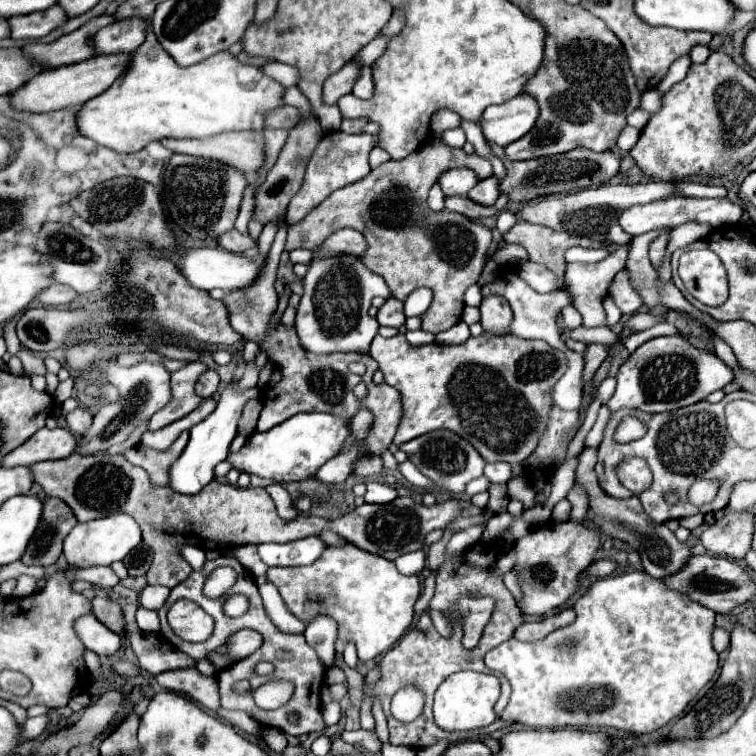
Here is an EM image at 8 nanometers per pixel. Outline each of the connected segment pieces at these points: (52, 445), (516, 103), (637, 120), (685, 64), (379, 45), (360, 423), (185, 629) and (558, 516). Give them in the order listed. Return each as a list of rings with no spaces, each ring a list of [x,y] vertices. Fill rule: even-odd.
[[[40,429],[2,459],[2,467],[28,467],[38,461],[56,461],[72,455],[72,433],[68,429]]]
[[[518,95],[502,105],[490,105],[482,117],[480,127],[488,143],[506,147],[508,143],[526,135],[538,117],[538,105],[528,95]]]
[[[636,109],[636,111],[626,119],[626,123],[628,123],[628,125],[632,125],[632,127],[636,127],[636,129],[642,129],[642,127],[648,123],[648,119],[650,119],[650,115],[648,115],[646,111]]]
[[[682,55],[682,57],[678,57],[672,65],[670,65],[670,69],[668,69],[668,73],[666,73],[666,77],[662,79],[662,83],[658,85],[658,89],[662,91],[662,93],[666,93],[674,83],[678,83],[680,79],[684,79],[684,75],[688,73],[688,67],[690,67],[690,57],[688,55]]]
[[[391,36],[376,37],[366,46],[364,46],[352,59],[352,61],[363,66],[371,66],[374,61],[376,61],[376,59],[378,59],[378,57],[384,53],[390,39]]]
[[[365,408],[360,409],[351,421],[351,430],[358,437],[358,439],[364,439],[366,435],[366,427],[371,427],[373,421],[373,415]]]
[[[178,601],[168,611],[168,623],[180,639],[206,641],[214,629],[214,621],[196,603]]]
[[[564,499],[564,501],[556,503],[554,513],[552,513],[552,519],[554,519],[554,521],[566,521],[568,515],[570,515],[570,501]]]

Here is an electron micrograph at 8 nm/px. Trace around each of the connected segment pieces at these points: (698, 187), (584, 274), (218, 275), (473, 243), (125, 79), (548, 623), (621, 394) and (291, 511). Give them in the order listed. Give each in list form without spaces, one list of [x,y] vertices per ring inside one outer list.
[[[678,183],[678,189],[686,197],[724,197],[724,185],[702,185],[702,183]]]
[[[628,245],[614,251],[610,257],[596,265],[584,263],[568,263],[566,265],[566,291],[572,297],[572,305],[582,315],[586,327],[604,325],[606,313],[602,307],[602,299],[608,295],[610,281],[618,271],[624,269]]]
[[[278,217],[274,219],[272,223],[266,223],[264,225],[264,231],[260,235],[260,241],[258,241],[258,249],[260,249],[260,255],[256,259],[246,259],[246,257],[240,257],[238,253],[230,253],[222,247],[192,247],[192,249],[182,249],[180,251],[180,273],[182,277],[192,285],[192,287],[198,287],[198,289],[214,289],[214,287],[220,287],[224,291],[230,291],[230,289],[242,289],[242,287],[248,287],[262,263],[264,263],[264,257],[274,241],[274,235],[276,235],[276,229],[284,223],[284,217]]]
[[[430,145],[424,149],[414,151],[406,159],[400,161],[388,161],[380,165],[378,169],[370,171],[366,179],[360,179],[358,183],[346,185],[338,191],[334,191],[330,197],[326,197],[318,207],[314,207],[302,221],[294,223],[288,227],[288,239],[286,239],[286,251],[292,249],[318,249],[318,245],[324,243],[332,231],[342,229],[342,227],[352,227],[358,229],[366,241],[368,241],[368,251],[360,257],[370,271],[378,273],[384,277],[392,297],[404,301],[408,293],[412,293],[418,287],[428,287],[434,293],[434,299],[426,313],[422,315],[422,329],[430,333],[440,333],[450,327],[454,327],[460,321],[460,313],[464,307],[462,295],[466,287],[478,281],[482,267],[486,263],[488,247],[492,243],[492,233],[430,233],[430,207],[426,203],[428,191],[434,185],[434,181],[448,169],[452,167],[468,167],[480,175],[480,179],[493,175],[493,167],[488,159],[472,153],[466,155],[462,149],[452,149],[448,145]]]
[[[148,25],[146,41],[130,55],[130,63],[124,69],[124,73],[104,93],[90,99],[76,111],[76,127],[82,137],[88,137],[116,153],[134,153],[146,147],[148,143],[160,141],[164,137],[202,139],[222,131],[262,131],[264,113],[268,109],[284,105],[280,99],[282,91],[284,87],[280,83],[266,77],[258,67],[242,65],[228,51],[216,53],[190,67],[178,67],[174,59],[156,41],[152,25]]]
[[[562,609],[560,613],[544,617],[540,621],[528,621],[528,623],[518,625],[516,631],[514,631],[514,639],[518,639],[518,641],[530,641],[530,643],[542,641],[550,631],[560,629],[564,625],[570,625],[574,619],[576,619],[574,609]]]
[[[680,335],[656,337],[640,345],[620,367],[618,385],[610,401],[606,403],[610,411],[630,407],[646,413],[674,411],[698,401],[704,401],[710,393],[724,389],[734,381],[734,373],[724,365],[718,355],[692,347]]]
[[[280,483],[268,485],[266,491],[268,491],[268,495],[274,499],[274,503],[276,503],[276,511],[278,511],[278,515],[280,515],[282,519],[292,521],[292,519],[296,519],[296,517],[300,515],[300,513],[296,511],[296,507],[294,507],[294,503],[292,503],[288,491],[286,491]]]

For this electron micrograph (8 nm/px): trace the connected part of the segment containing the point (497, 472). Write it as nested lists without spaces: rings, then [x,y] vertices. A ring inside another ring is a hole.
[[[488,463],[484,475],[492,483],[506,483],[510,479],[510,465],[508,463]]]

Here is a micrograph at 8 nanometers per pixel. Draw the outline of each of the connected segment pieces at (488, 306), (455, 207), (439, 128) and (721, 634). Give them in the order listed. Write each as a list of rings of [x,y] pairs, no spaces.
[[[488,295],[480,303],[480,323],[484,331],[494,335],[504,335],[512,319],[510,305],[500,295]]]
[[[446,197],[446,209],[448,211],[462,213],[468,219],[488,217],[488,215],[494,215],[496,213],[494,207],[482,207],[482,205],[474,203],[474,201],[470,201],[468,197]]]
[[[438,111],[438,113],[432,115],[430,127],[432,127],[432,131],[434,131],[436,135],[442,135],[442,133],[448,131],[448,129],[460,127],[460,121],[462,121],[462,119],[460,119],[458,113],[452,113],[452,111]]]
[[[714,627],[712,631],[712,645],[714,645],[714,651],[716,653],[722,653],[730,643],[730,633],[722,627]]]

